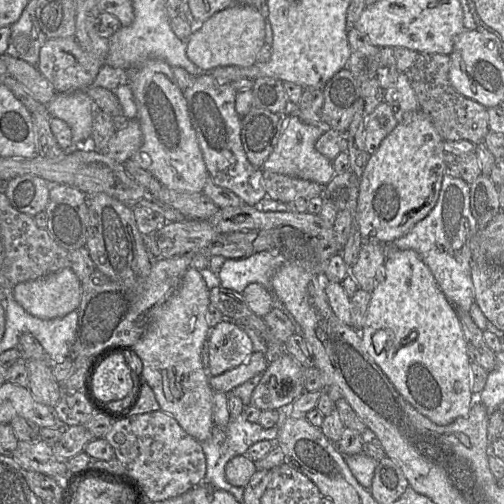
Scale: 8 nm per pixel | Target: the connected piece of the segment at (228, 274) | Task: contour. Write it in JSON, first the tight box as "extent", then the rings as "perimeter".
{"extent":[218,250,290,313],"perimeter":[[[275,250],[255,253],[247,258],[226,258],[218,277],[221,287],[242,293],[250,283],[263,285],[271,294],[273,308],[290,313],[274,293],[272,278],[286,260]]]}

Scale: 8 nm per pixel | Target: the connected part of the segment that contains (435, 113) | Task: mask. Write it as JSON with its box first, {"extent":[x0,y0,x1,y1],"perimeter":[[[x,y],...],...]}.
{"extent":[405,53,489,145],"perimeter":[[[420,53],[405,74],[415,92],[420,110],[430,118],[444,141],[467,140],[475,145],[484,143],[489,132],[487,108],[455,90],[449,80],[449,69],[449,55]]]}

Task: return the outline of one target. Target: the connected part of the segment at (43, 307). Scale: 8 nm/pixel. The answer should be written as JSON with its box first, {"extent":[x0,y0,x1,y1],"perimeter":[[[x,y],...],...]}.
{"extent":[13,267,82,319],"perimeter":[[[67,267],[35,280],[15,284],[13,296],[17,303],[33,316],[41,319],[63,317],[78,310],[82,297],[82,281]]]}

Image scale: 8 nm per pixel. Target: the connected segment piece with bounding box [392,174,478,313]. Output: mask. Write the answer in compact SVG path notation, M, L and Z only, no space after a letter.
M444 175L435 207L405 236L393 243L398 249L416 251L434 275L446 298L458 311L470 311L475 302L471 277L471 239L478 225L470 209L470 185L462 179Z

